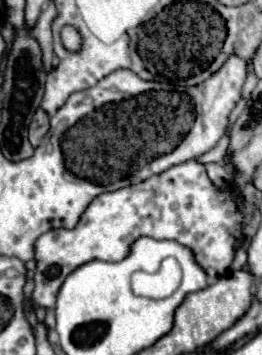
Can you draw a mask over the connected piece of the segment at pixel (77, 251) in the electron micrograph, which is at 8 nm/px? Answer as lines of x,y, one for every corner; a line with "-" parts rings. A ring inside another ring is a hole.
194,160
176,164
162,174
150,176
128,188
96,196
74,230
50,230
36,242
36,288
32,300
36,306
54,308
56,294
70,272
90,260
120,262
128,256
130,246
140,236
156,240
174,240
192,250
194,260
208,274
220,278
228,274
234,260
236,244
242,236
242,210
238,204
240,190
232,184
214,186
204,164

